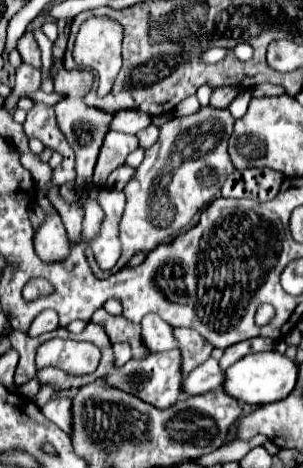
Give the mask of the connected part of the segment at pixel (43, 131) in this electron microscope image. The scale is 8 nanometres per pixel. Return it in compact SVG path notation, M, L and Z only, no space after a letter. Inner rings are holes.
M34 103L34 107L28 111L24 131L28 137L38 137L44 145L52 147L54 151L64 155L64 165L74 169L74 151L70 149L66 137L56 125L54 107L44 103Z

